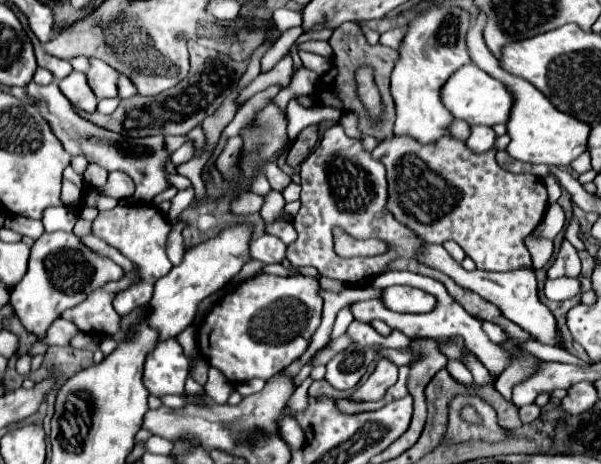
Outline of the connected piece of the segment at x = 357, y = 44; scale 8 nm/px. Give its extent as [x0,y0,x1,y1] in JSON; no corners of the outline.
[315,23,399,141]

